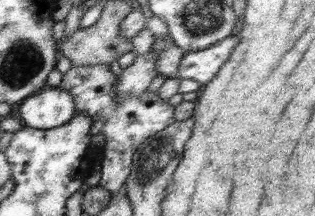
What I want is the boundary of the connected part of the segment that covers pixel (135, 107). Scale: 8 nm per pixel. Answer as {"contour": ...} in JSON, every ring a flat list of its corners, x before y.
{"contour":[[118,62,94,66,72,65,72,68,63,74,62,83,58,87,72,94,77,113,89,116,93,122,98,118,106,120,100,133,104,136,104,148,100,150,104,155,104,170,98,185,111,193,120,192,128,182,133,156,138,147,175,122,175,107,160,99,158,93,146,91,140,96,124,99,118,97,117,88,123,72]]}

